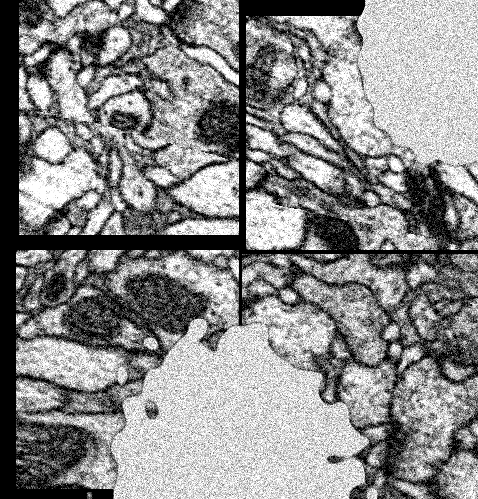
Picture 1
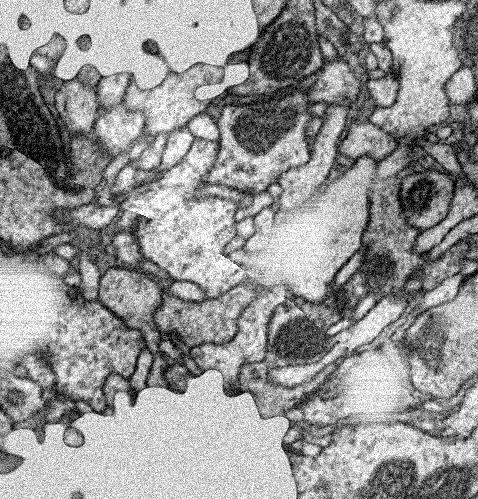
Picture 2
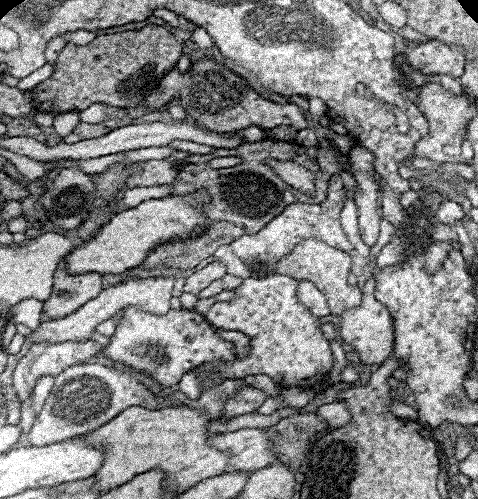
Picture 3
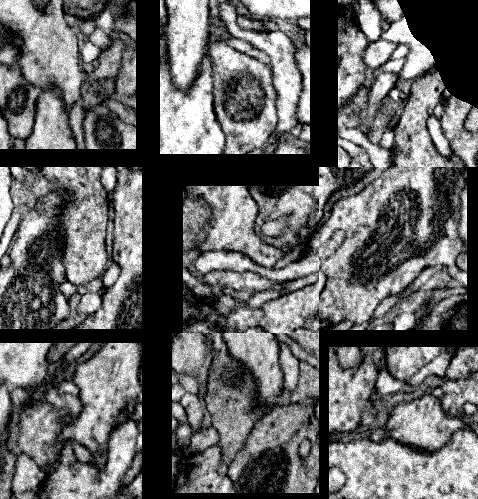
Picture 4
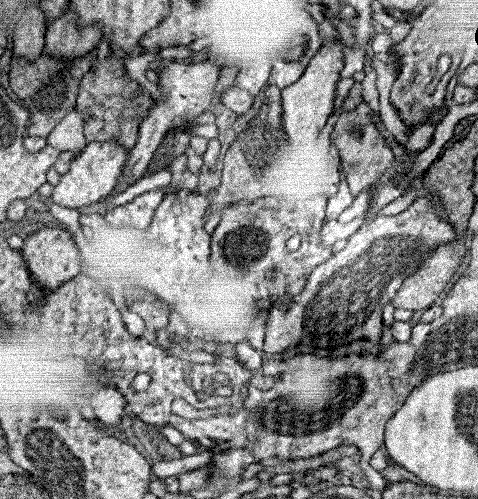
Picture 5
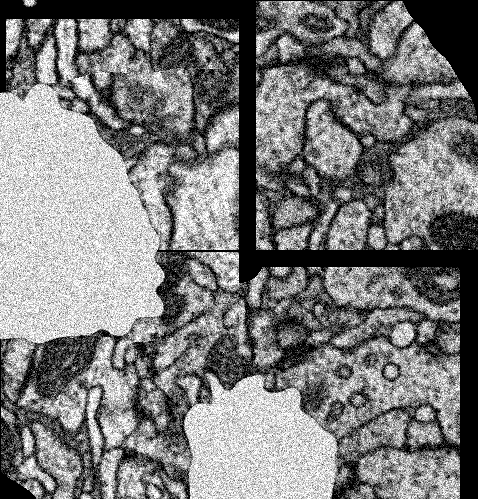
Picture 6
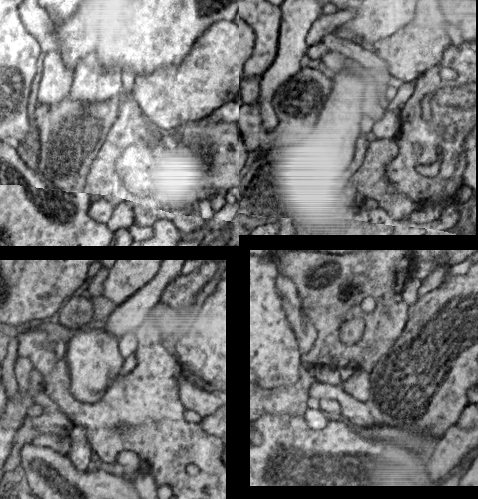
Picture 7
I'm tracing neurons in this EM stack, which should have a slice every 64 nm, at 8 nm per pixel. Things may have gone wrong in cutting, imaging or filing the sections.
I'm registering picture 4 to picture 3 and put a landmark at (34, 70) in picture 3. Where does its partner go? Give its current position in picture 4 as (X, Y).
(443, 139)

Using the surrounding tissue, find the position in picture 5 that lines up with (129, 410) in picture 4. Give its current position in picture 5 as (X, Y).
(191, 124)

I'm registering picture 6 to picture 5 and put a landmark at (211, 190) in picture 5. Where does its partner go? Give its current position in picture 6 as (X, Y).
(223, 301)

